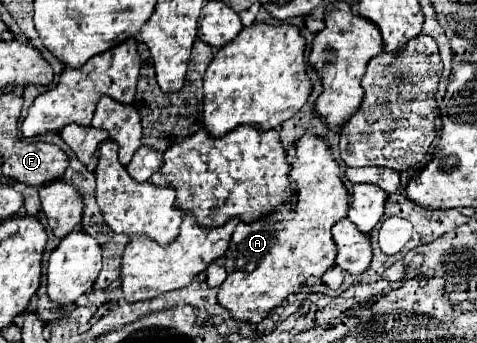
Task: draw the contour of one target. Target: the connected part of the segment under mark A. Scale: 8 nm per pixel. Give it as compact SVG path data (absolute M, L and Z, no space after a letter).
M307 131L295 143L295 159L291 161L291 189L295 201L281 203L271 215L257 221L239 221L225 253L227 279L219 287L219 303L231 311L235 319L259 323L281 305L289 293L297 293L307 277L321 277L337 255L331 227L347 215L349 193L341 179L339 161L325 139Z

